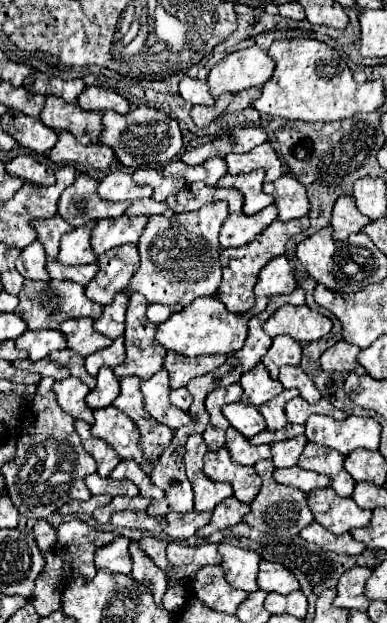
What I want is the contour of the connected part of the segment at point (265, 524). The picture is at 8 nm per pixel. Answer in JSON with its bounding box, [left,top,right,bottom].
[244,461,314,537]

